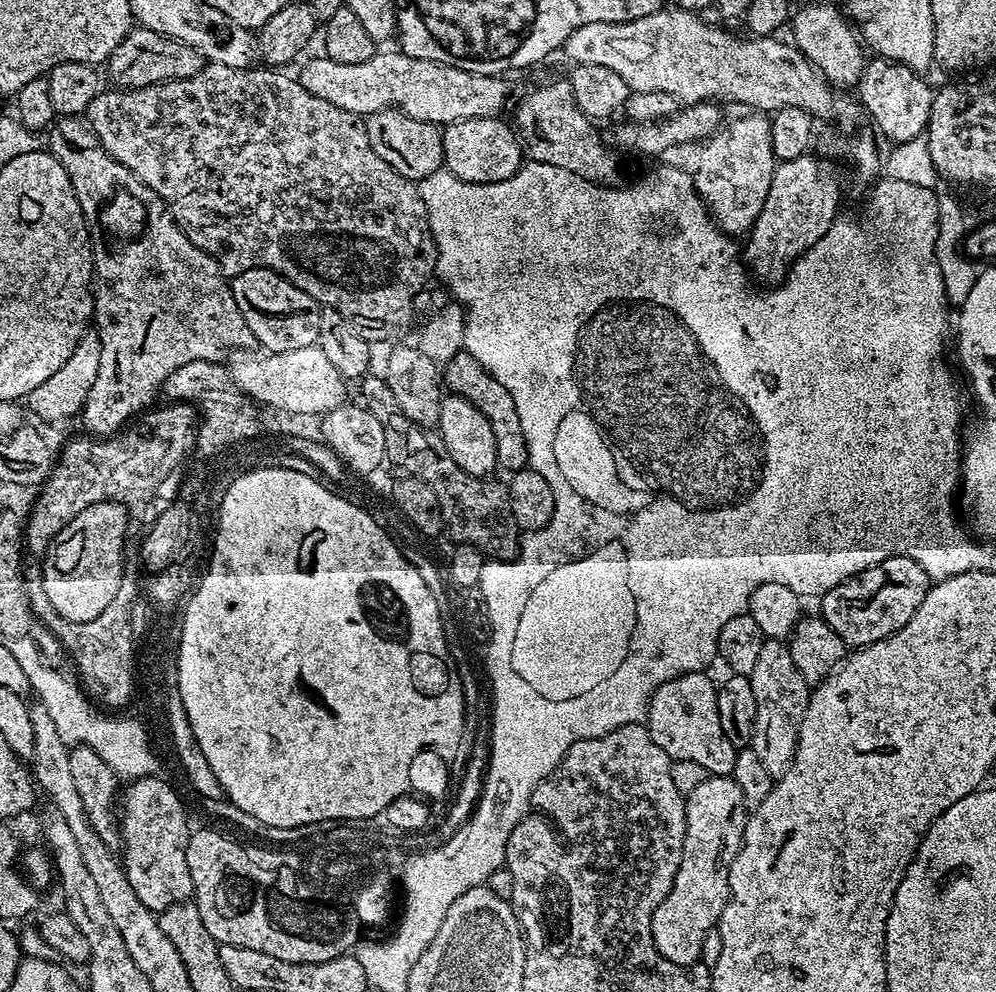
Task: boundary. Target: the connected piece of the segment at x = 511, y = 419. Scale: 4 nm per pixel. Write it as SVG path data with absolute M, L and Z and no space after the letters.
M461 351L450 358L450 362L443 365L442 383L453 396L466 398L466 402L473 404L482 414L486 414L486 422L490 422L490 430L494 430L494 446L496 447L496 463L508 474L520 472L529 467L526 434L522 434L522 422L518 419L518 406L514 406L514 398L510 398L510 390L498 382L474 358L474 354Z

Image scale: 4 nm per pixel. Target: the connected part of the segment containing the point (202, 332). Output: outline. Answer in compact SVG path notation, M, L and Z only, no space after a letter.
M61 116L51 128L47 129L47 136L47 151L51 152L54 158L58 158L58 162L62 162L62 170L66 170L66 174L70 178L70 186L74 186L78 206L82 206L82 214L88 227L88 242L92 246L92 314L98 342L102 342L102 355L100 365L98 365L98 378L94 378L94 386L86 398L83 410L80 411L79 419L84 420L85 430L92 432L88 434L96 438L107 438L125 427L131 421L128 419L135 412L142 411L156 395L158 397L161 395L166 378L170 378L170 374L174 374L174 370L178 370L178 366L186 366L186 362L195 360L220 362L233 352L255 349L257 343L250 326L246 326L246 318L242 318L242 310L238 310L238 302L234 302L231 283L221 272L220 264L210 254L206 254L198 246L194 246L194 242L190 242L190 238L186 238L186 234L176 224L172 213L168 211L167 204L162 198L158 198L158 194L154 194L154 190L150 190L150 186L143 184L133 172L126 170L126 166L122 166L101 146L87 119L80 116Z

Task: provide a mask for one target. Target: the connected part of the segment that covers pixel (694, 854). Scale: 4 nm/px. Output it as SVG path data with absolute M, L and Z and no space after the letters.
M709 775L706 782L701 782L684 801L686 810L686 838L682 846L682 862L678 866L678 874L674 878L674 886L666 898L654 910L652 919L652 933L654 946L662 954L662 958L670 958L678 966L687 968L688 965L697 963L702 954L702 942L712 928L717 927L721 914L726 910L730 899L730 870L734 858L740 849L744 837L744 825L748 822L749 813L746 811L742 786L734 782L730 776Z

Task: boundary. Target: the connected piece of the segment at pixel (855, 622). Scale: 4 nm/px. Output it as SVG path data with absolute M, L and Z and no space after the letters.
M891 556L880 564L874 565L873 568L867 568L838 582L838 586L834 586L827 594L819 597L818 612L832 627L834 634L838 634L838 638L842 638L845 646L852 650L864 648L867 644L873 644L902 630L902 626L906 626L906 622L910 622L910 618L914 618L914 610L918 610L918 606L922 606L922 598L926 598L929 587L930 581L926 570L922 570L922 566L918 566L918 562L914 562L914 558Z

